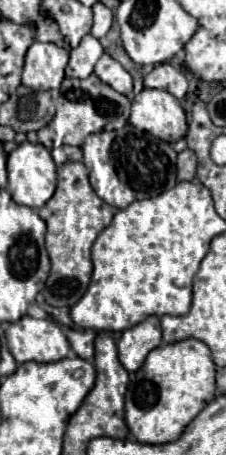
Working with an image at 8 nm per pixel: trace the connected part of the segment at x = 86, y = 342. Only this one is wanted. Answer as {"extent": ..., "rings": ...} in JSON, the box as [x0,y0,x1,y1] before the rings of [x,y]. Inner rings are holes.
{"extent":[64,328,98,360],"rings":[[[66,328],[64,332],[66,332],[70,346],[74,348],[74,352],[80,358],[84,358],[84,360],[94,358],[94,344],[96,344],[98,332],[94,332],[94,330],[70,330],[70,328]]]}

